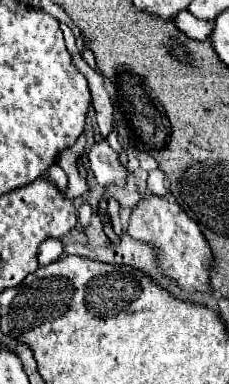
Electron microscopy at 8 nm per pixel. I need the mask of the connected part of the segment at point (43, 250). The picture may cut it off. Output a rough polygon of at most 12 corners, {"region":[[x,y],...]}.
{"region":[[48,238],[38,250],[40,266],[56,262],[64,252],[60,238]]}

